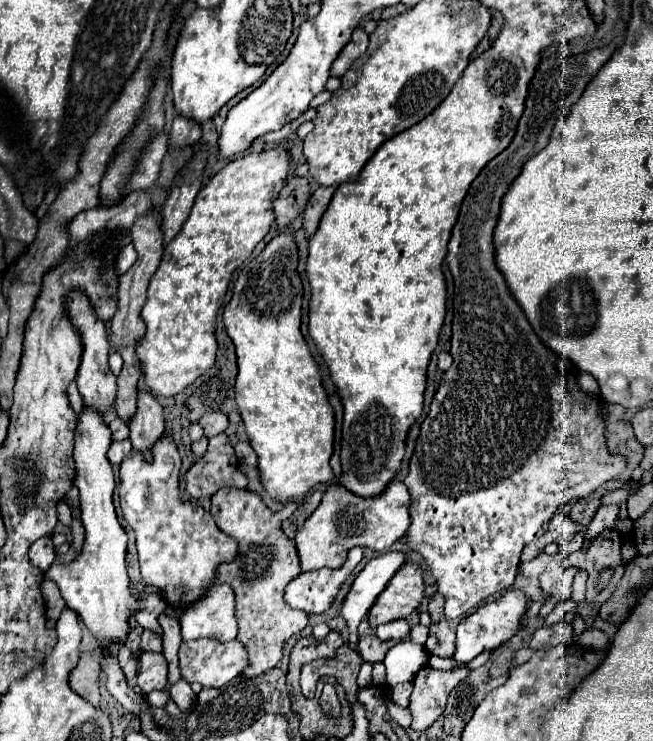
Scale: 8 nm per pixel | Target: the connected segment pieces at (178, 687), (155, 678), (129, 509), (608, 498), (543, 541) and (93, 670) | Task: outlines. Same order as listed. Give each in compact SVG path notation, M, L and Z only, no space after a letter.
M185 679L177 681L175 685L171 685L171 687L169 687L169 695L171 695L171 699L175 701L175 705L181 707L183 713L189 713L189 711L191 711L193 703L195 703L195 693L193 693L191 685L189 685Z
M141 653L137 679L143 693L151 693L155 689L163 691L167 687L167 661L163 653Z
M169 433L161 435L155 445L151 447L151 461L145 461L139 451L131 451L127 459L123 459L119 477L121 477L121 493L119 493L119 505L125 521L135 531L137 537L137 553L139 553L139 565L143 581L155 589L161 591L161 595L169 601L169 607L175 607L177 611L187 611L193 603L197 603L201 597L207 595L211 585L215 583L215 571L221 563L229 563L237 555L237 543L219 531L211 515L195 503L183 503L179 493L179 473L181 473L181 455L177 451L177 443Z
M629 483L629 485L623 485L621 489L617 489L617 491L611 491L611 493L607 493L603 499L601 499L601 503L603 505L619 505L619 503L623 503L623 501L627 501L627 497L629 497L629 493L631 493L631 489L633 487L637 487L637 483Z
M549 531L541 537L541 539L537 539L537 541L533 541L533 543L529 543L525 549L523 549L523 555L521 555L521 561L531 561L531 559L535 559L541 551L543 551L543 547L549 543Z
M81 653L79 665L71 671L71 689L81 695L91 705L99 705L99 681L101 665L99 659L91 653Z

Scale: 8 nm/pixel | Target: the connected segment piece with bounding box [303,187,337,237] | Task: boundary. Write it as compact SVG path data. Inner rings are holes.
M317 187L311 193L311 199L309 199L309 203L305 207L305 213L303 213L303 229L307 231L309 237L317 231L319 221L321 221L323 213L325 213L325 209L327 209L333 193L335 193L335 189L337 187Z

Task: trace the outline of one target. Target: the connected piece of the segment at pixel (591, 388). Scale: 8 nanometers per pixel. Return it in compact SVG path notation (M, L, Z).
M581 373L581 375L579 375L579 385L581 385L581 389L583 389L585 393L599 393L599 387L597 387L595 377L589 375L589 373Z

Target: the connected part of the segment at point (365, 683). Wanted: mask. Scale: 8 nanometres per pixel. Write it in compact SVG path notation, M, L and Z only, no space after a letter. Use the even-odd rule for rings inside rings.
M363 661L357 677L357 684L360 688L367 688L372 685L372 668L370 663Z

